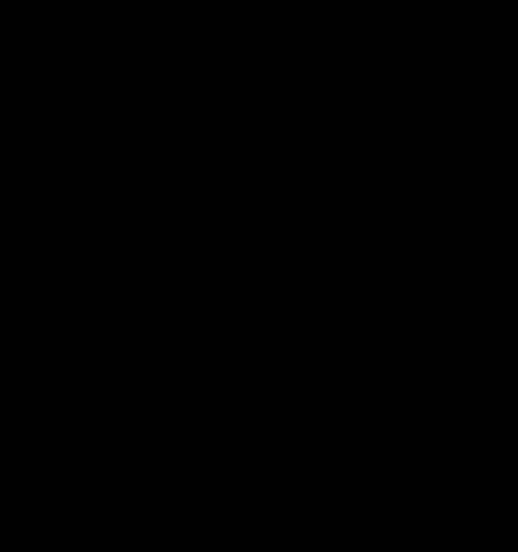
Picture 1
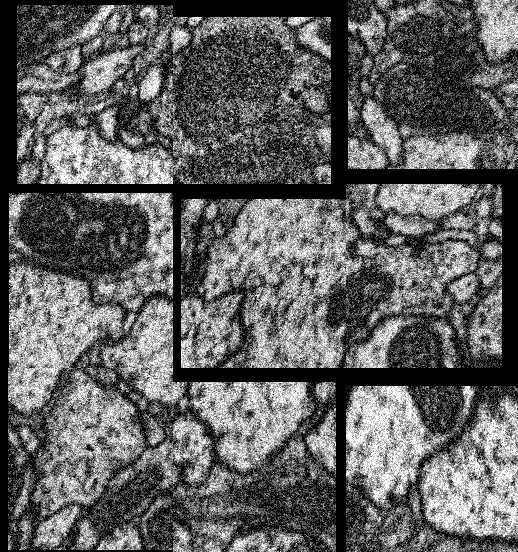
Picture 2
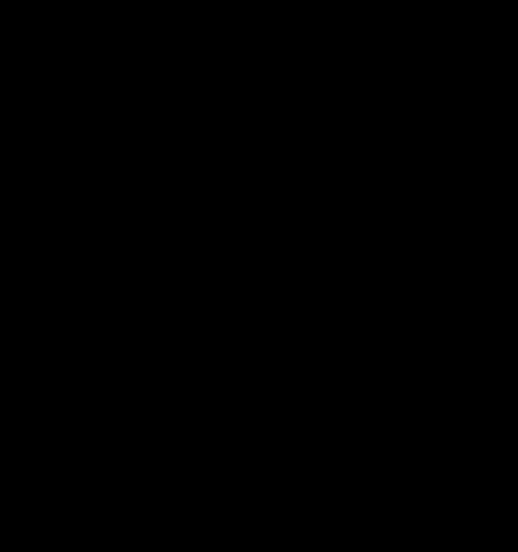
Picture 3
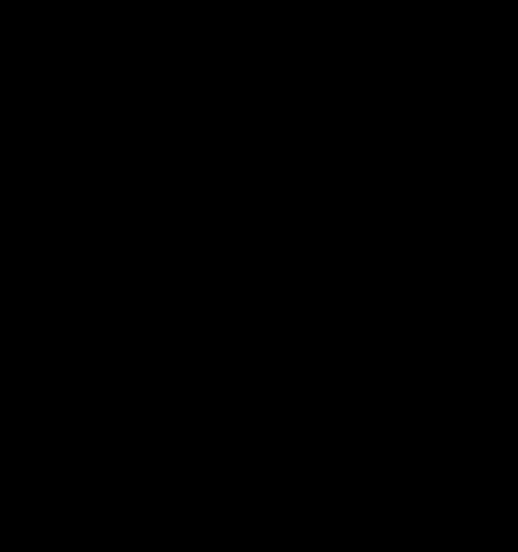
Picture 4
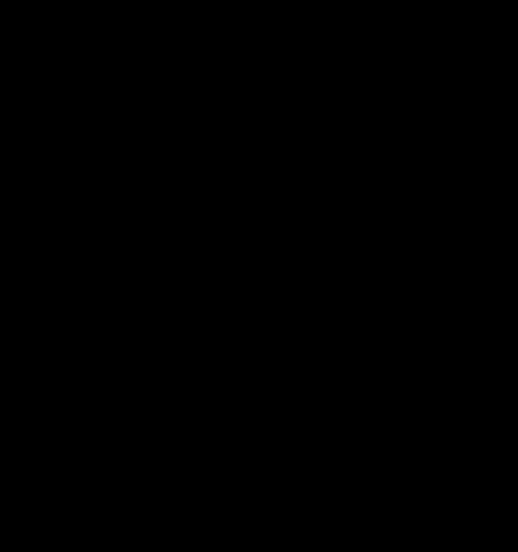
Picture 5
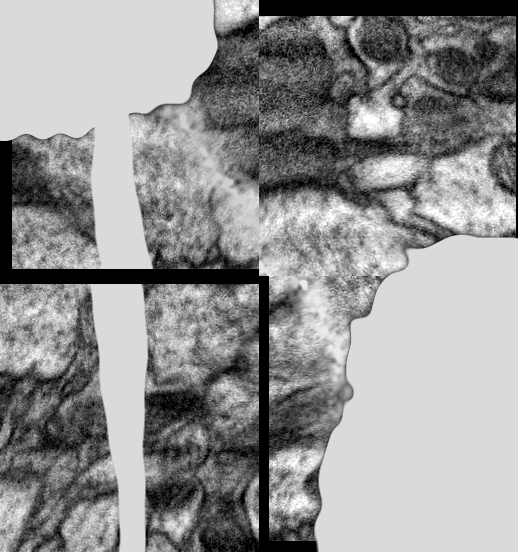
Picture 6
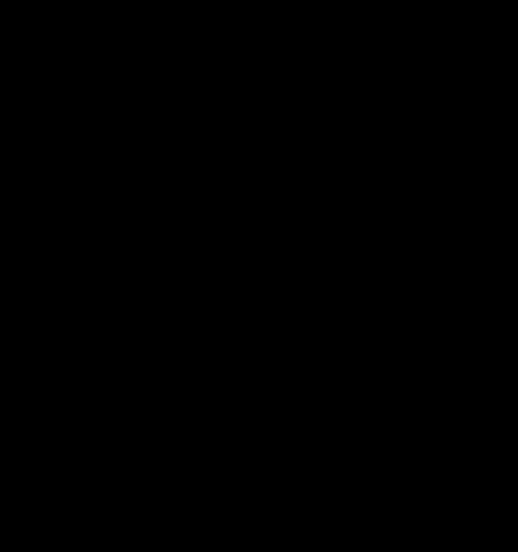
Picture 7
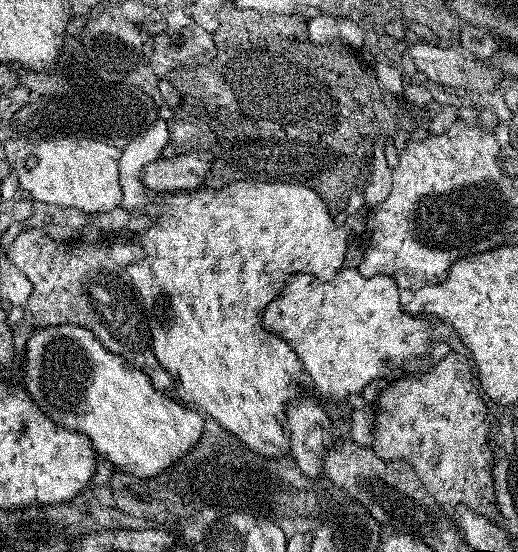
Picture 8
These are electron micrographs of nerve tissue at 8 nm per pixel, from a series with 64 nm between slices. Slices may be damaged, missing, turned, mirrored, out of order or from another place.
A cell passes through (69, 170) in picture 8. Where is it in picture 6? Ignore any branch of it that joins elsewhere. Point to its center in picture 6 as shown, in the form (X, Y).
(494, 187)

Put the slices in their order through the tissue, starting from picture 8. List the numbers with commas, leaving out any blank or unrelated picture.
8, 2, 6

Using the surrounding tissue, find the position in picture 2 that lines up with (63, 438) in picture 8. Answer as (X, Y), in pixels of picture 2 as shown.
(443, 468)

